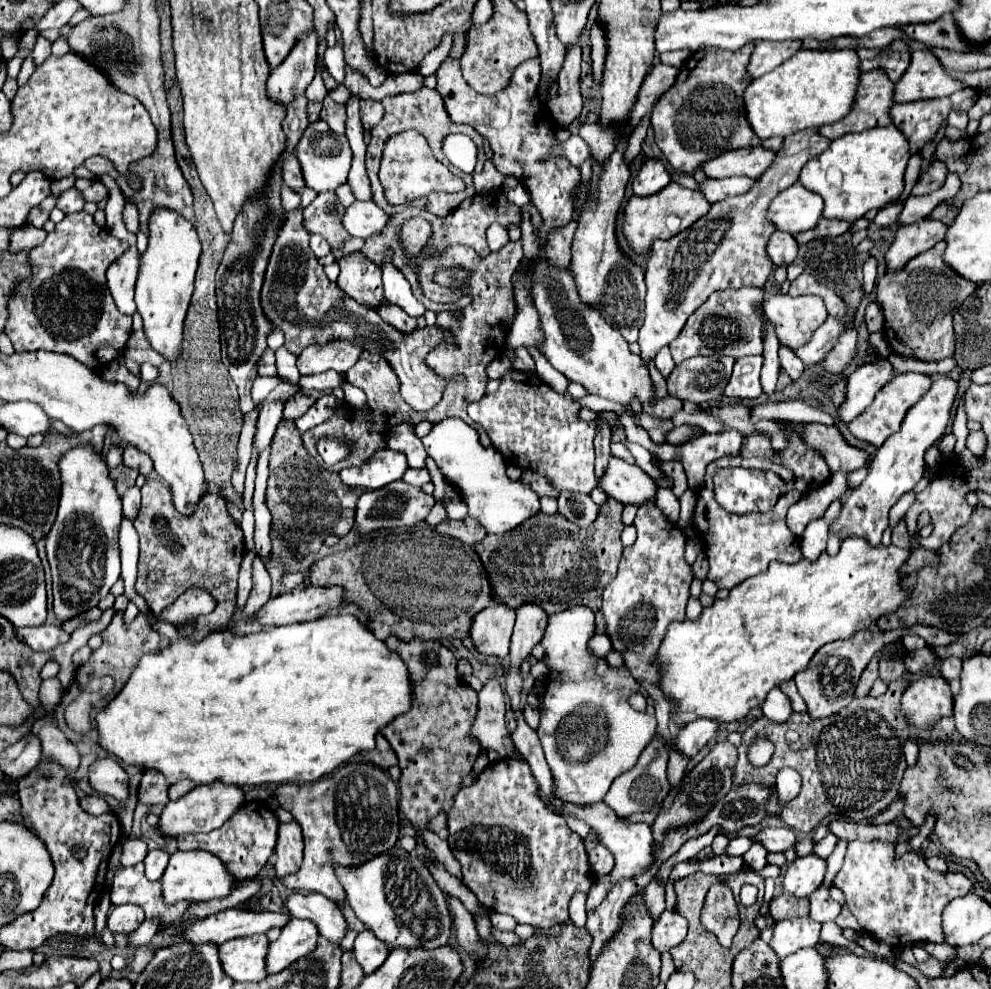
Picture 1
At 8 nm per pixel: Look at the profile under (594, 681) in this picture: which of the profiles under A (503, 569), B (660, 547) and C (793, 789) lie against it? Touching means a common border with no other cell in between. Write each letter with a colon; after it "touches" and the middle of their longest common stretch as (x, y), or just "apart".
A: touches (583, 606)
B: touches (629, 672)
C: apart

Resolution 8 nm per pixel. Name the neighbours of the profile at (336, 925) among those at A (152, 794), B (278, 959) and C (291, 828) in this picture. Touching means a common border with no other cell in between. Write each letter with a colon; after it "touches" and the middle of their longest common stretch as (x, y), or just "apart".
A: apart
B: touches (308, 920)
C: apart

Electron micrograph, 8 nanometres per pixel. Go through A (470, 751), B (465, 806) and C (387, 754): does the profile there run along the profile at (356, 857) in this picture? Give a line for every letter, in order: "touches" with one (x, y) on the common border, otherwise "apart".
A: touches (398, 801)
B: apart
C: touches (378, 768)

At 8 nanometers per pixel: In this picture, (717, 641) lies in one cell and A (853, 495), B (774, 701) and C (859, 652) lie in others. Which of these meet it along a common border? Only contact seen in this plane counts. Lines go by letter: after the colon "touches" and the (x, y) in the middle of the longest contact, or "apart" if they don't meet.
A: touches (862, 538)
B: touches (767, 695)
C: touches (826, 644)

